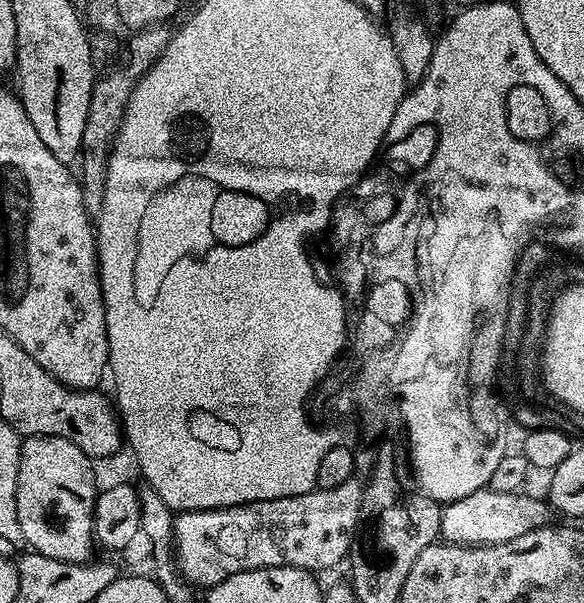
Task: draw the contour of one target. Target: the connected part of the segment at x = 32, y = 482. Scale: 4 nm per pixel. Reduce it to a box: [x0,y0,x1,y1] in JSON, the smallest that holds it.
[16,434,98,562]

